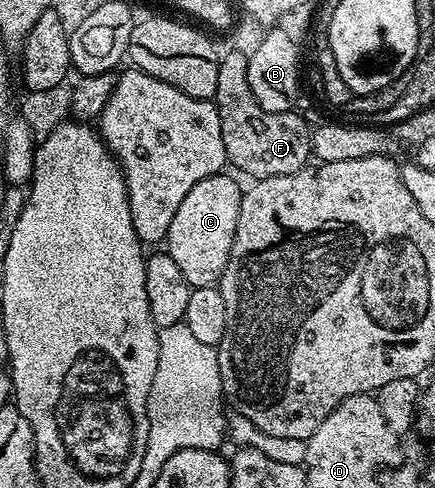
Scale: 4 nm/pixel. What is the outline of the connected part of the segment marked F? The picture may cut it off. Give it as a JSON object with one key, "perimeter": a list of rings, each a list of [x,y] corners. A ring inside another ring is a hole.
{"perimeter":[[[231,48],[221,56],[217,88],[212,102],[218,109],[222,141],[228,163],[250,179],[285,176],[309,166],[313,158],[310,123],[295,110],[266,111],[258,104],[248,81],[248,55],[245,50]]]}

